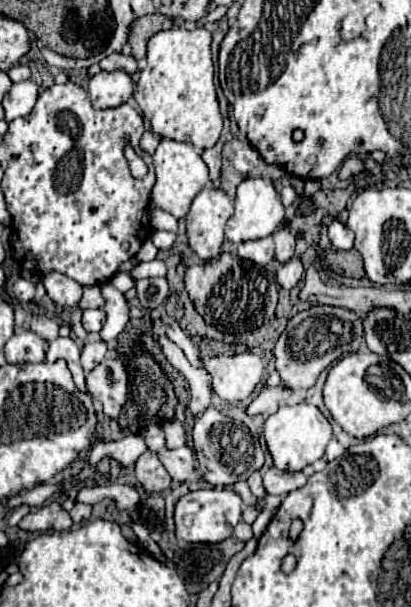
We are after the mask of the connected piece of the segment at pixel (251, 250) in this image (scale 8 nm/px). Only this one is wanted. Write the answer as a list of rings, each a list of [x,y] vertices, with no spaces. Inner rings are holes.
[[[267,236],[263,240],[251,240],[239,244],[239,256],[251,260],[257,266],[265,266],[269,260],[275,258],[275,244],[273,238]]]

